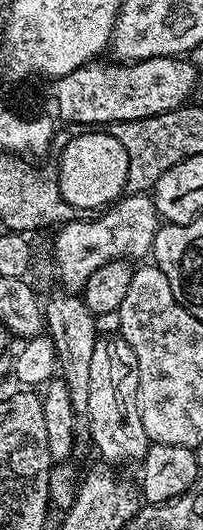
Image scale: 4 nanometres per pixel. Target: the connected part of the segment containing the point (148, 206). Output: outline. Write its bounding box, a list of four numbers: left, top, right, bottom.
[54,194,160,292]

